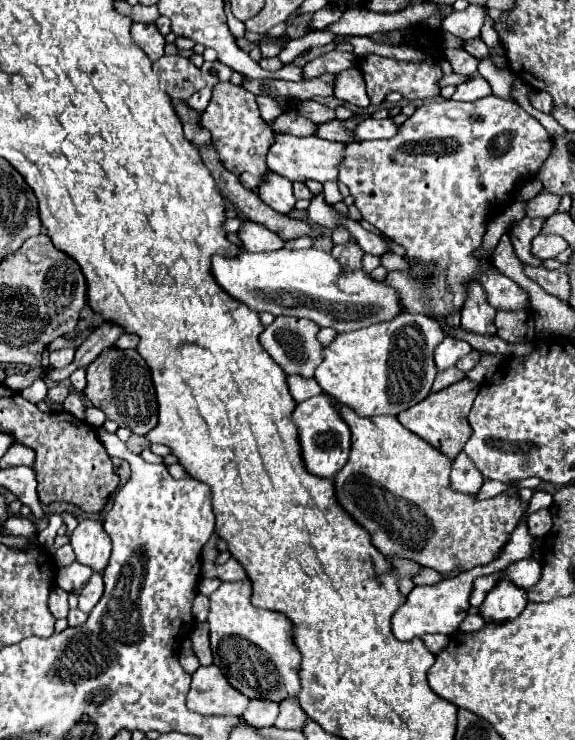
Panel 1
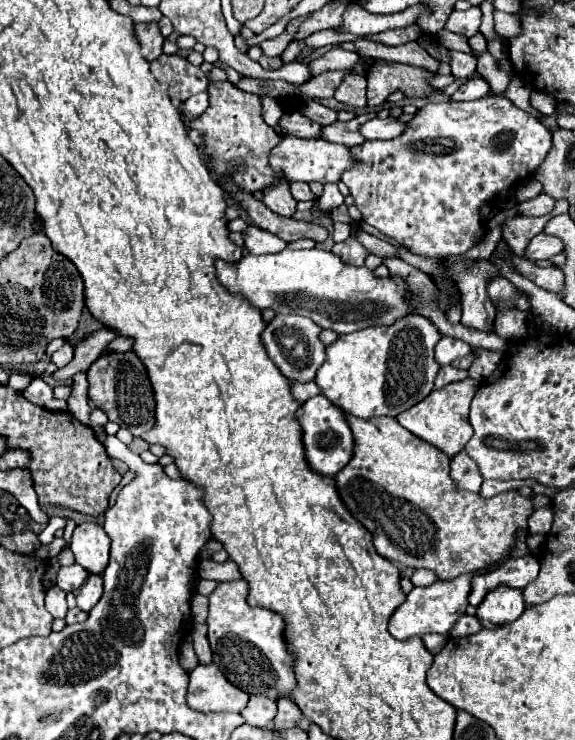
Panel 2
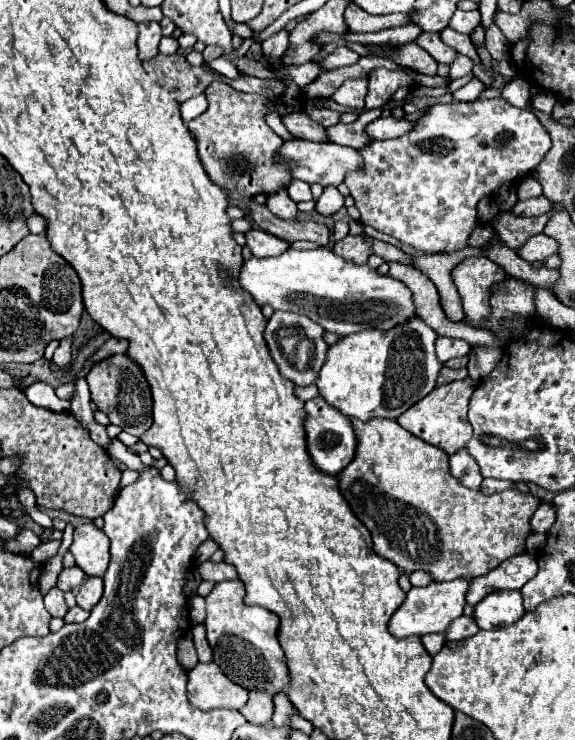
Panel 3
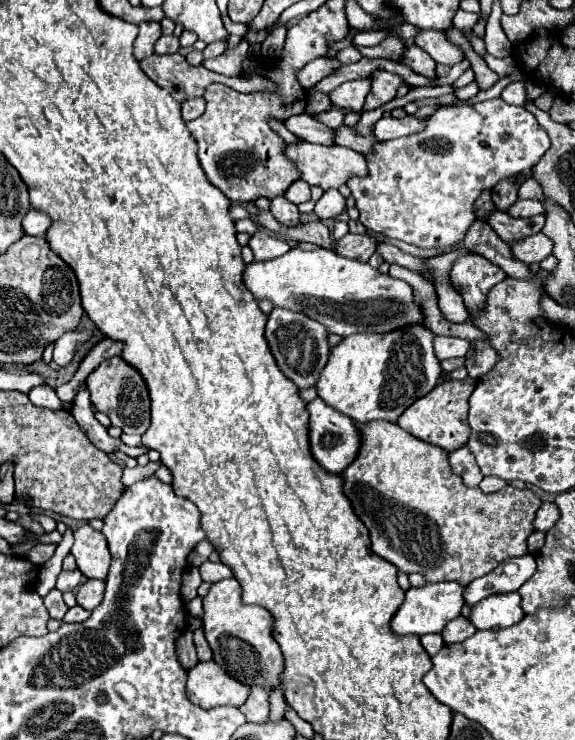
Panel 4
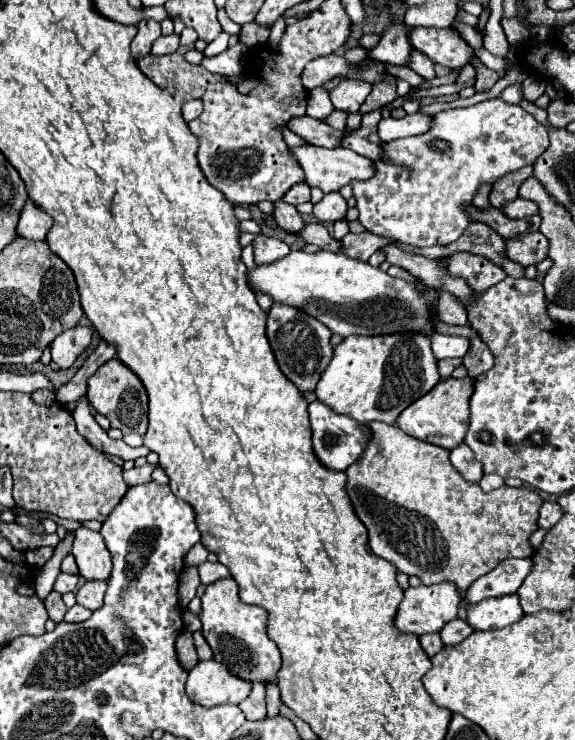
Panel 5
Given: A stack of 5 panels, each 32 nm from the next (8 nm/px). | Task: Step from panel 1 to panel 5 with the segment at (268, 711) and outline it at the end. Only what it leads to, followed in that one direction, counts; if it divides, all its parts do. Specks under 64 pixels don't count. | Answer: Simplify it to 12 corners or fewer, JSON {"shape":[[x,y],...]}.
{"shape":[[252,684],[240,704],[246,720],[266,718],[266,688]]}

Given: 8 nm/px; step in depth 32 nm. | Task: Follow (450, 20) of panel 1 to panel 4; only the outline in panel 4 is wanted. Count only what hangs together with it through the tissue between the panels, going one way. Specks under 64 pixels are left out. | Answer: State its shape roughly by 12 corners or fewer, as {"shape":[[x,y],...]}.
{"shape":[[458,10],[452,26],[470,32],[480,14]]}

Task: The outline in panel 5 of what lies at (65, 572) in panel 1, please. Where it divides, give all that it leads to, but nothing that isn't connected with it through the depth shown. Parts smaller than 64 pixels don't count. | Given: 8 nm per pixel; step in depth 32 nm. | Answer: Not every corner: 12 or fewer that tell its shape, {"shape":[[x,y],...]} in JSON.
{"shape":[[80,574],[56,578],[54,590],[64,594],[76,590]]}

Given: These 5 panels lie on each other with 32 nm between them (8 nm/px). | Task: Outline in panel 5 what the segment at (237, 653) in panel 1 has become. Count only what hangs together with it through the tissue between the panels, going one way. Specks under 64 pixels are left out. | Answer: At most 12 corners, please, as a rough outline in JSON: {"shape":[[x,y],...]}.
{"shape":[[234,578],[202,596],[202,634],[234,676],[276,682],[268,612]]}

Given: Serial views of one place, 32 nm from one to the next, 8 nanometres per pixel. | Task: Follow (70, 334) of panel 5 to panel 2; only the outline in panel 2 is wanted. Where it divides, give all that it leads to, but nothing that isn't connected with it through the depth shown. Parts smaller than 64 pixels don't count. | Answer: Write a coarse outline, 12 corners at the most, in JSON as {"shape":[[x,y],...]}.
{"shape":[[70,344],[56,350],[50,360],[58,368],[66,366],[74,358]]}

